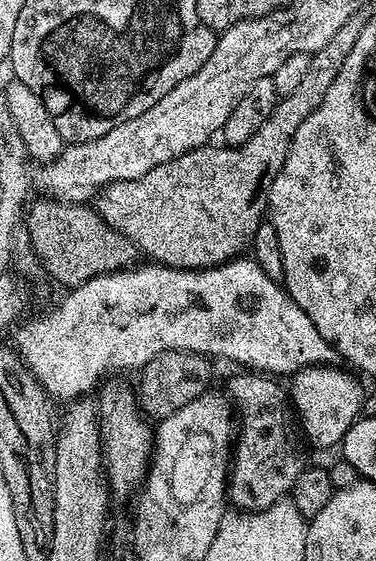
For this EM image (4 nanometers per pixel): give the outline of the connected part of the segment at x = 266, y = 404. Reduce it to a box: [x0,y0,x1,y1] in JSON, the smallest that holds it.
[227,373,303,512]

